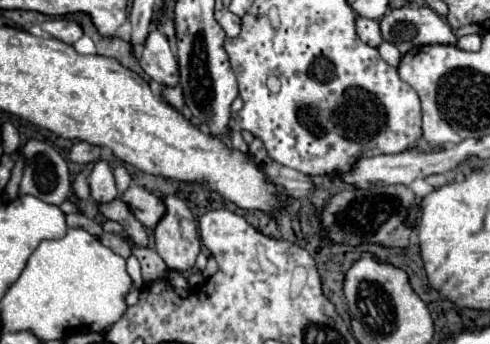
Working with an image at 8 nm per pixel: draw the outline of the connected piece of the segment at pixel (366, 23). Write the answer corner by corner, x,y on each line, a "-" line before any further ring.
356,17
356,33
358,33
358,37
364,41
364,43
368,43
368,45
372,45
372,47
378,47
380,45
380,41
382,41
382,33
380,33
380,25
378,25
378,21
374,21
374,19
366,19
366,17

